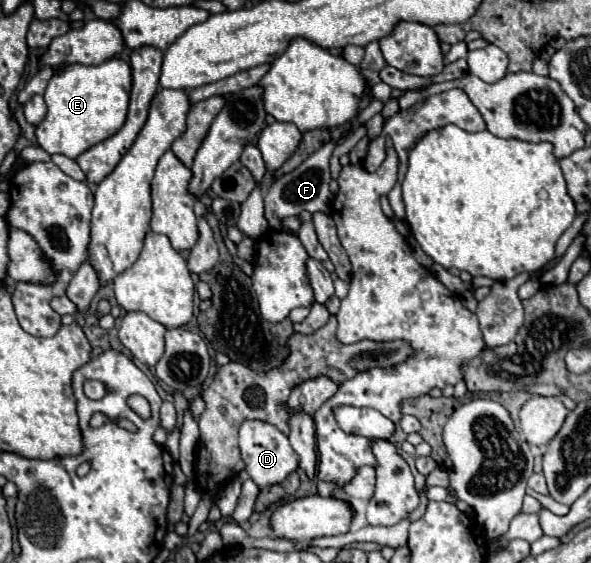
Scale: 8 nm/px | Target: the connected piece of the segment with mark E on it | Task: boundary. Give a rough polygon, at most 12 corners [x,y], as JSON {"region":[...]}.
{"region":[[69,65],[49,79],[35,127],[77,159],[127,117],[131,65]]}

